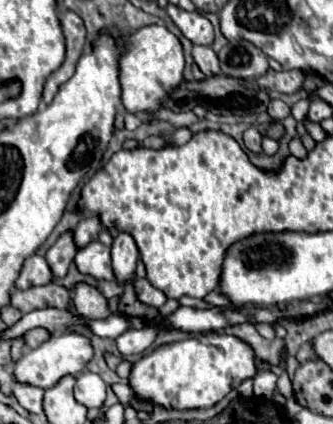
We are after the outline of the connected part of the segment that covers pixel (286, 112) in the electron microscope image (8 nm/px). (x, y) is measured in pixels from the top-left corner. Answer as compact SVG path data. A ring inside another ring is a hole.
M273 99L273 101L269 103L267 113L269 113L273 119L283 121L285 117L289 117L289 115L291 115L291 109L289 109L289 105L287 105L287 103L283 103L283 101L279 101L279 99Z

